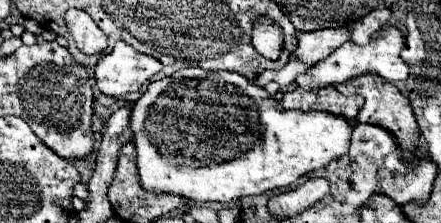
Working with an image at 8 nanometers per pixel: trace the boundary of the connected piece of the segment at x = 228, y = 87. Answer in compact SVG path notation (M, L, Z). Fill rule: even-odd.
M200 67L194 69L180 69L170 77L164 77L160 81L152 81L148 85L148 91L132 105L132 117L130 117L130 127L136 135L134 145L138 151L138 169L140 169L140 181L142 187L146 191L154 191L154 193L174 193L174 195L182 195L188 197L196 203L230 203L248 195L258 195L264 193L268 189L280 189L280 187L288 187L292 183L296 183L296 179L308 175L310 171L322 169L326 167L332 159L338 159L342 155L346 155L346 151L350 149L350 135L352 135L352 123L344 117L344 115L328 115L324 111L286 111L282 109L282 103L276 101L272 95L268 95L262 87L250 83L246 77L242 77L236 71L204 71Z

